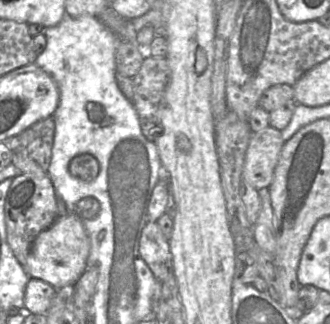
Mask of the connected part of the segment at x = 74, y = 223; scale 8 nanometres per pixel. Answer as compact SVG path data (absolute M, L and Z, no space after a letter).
M69 212L37 235L23 268L29 277L47 282L56 290L69 291L87 269L89 251L90 240L81 219Z

